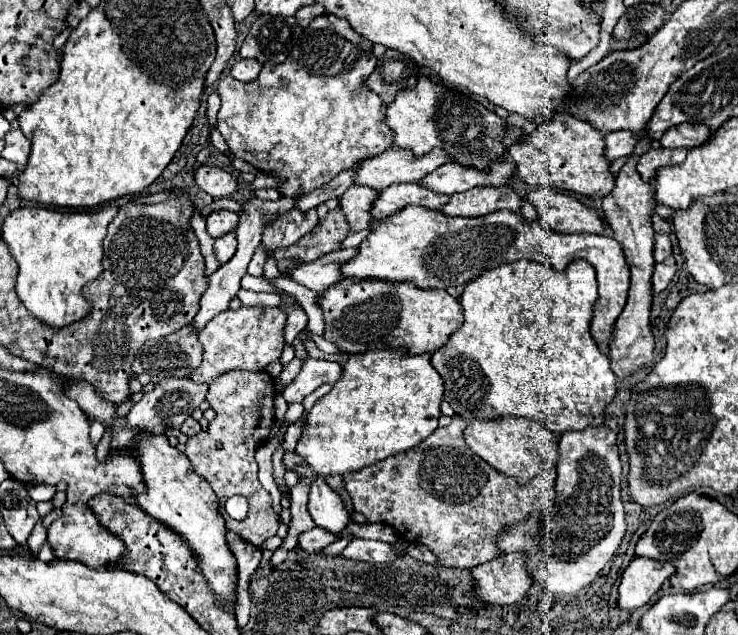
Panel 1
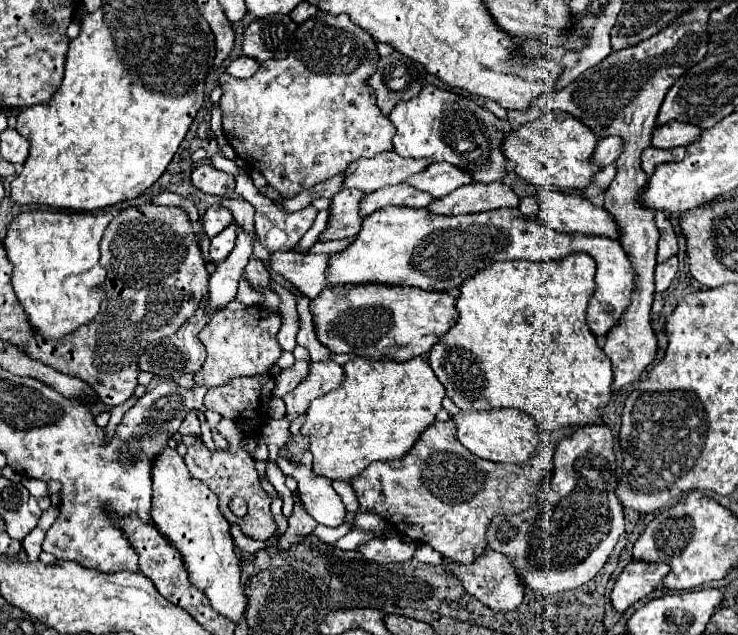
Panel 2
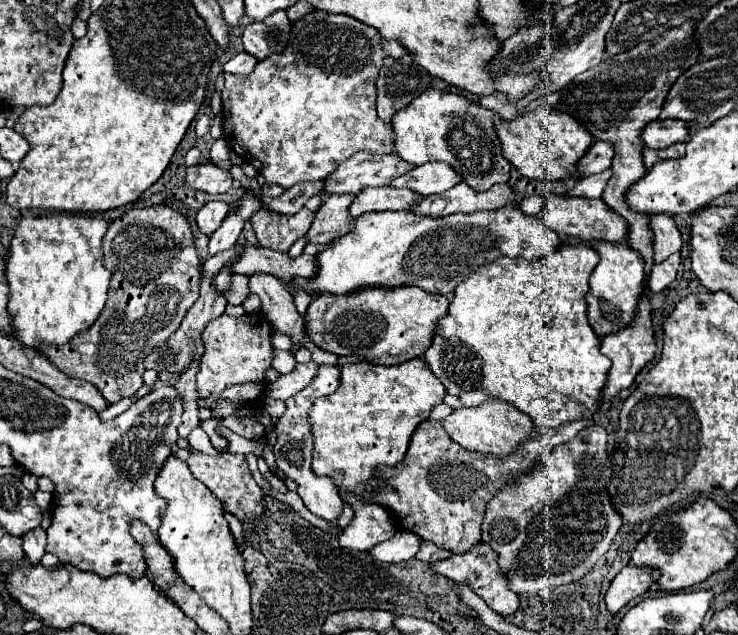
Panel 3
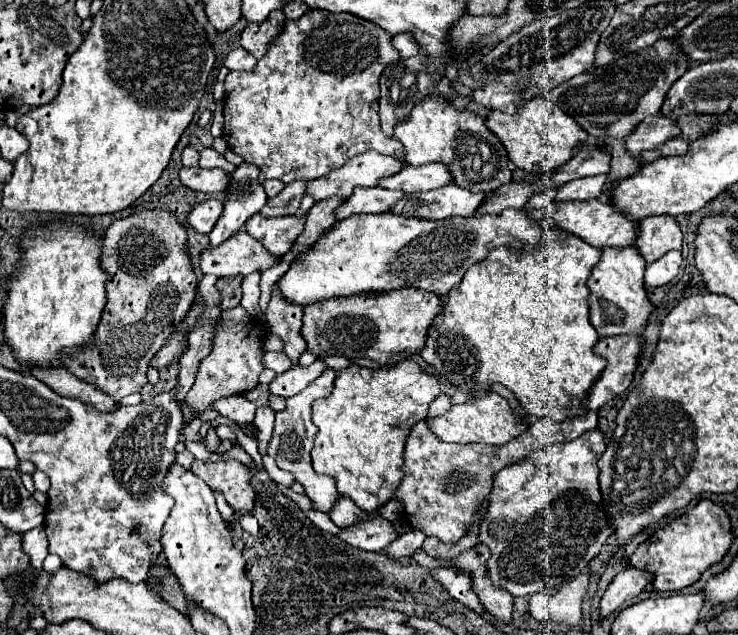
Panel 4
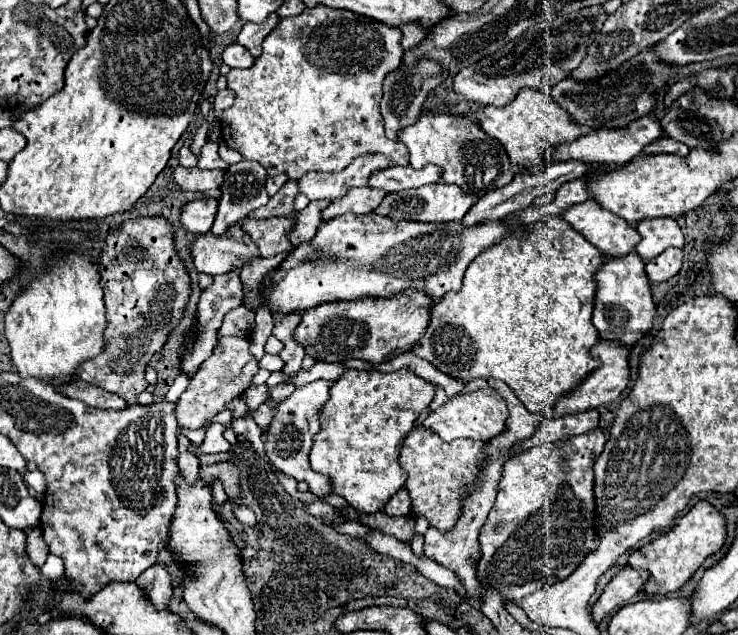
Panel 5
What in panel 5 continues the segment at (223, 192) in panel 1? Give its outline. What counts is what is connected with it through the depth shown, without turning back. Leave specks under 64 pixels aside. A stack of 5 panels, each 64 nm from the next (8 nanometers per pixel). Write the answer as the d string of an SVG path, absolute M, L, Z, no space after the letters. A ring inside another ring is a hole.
M178 166L174 170L174 182L186 192L206 192L220 188L222 174L224 170L200 170Z

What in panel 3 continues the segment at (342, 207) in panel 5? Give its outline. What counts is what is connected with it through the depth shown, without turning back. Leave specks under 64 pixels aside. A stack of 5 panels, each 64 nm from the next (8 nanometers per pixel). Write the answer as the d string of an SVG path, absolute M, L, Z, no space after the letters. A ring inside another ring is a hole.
M364 188L354 196L350 204L350 216L360 216L364 212L382 212L382 210L404 210L416 204L422 196L406 188Z

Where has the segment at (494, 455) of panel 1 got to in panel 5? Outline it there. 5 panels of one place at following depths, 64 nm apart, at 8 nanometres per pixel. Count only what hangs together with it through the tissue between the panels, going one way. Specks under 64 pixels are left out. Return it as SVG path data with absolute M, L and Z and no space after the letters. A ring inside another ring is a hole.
M480 388L474 392L460 392L450 396L438 410L430 412L424 420L426 428L434 428L442 440L456 440L456 438L474 438L488 442L490 438L498 436L504 430L508 418L506 402L498 396L494 388Z

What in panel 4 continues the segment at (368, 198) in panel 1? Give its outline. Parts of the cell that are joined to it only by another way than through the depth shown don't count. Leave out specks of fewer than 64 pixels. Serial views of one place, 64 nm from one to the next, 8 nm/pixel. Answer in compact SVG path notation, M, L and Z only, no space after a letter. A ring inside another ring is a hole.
M328 198L328 200L320 200L316 202L308 214L306 214L306 224L304 224L304 232L296 238L298 246L312 246L318 236L322 232L326 232L328 228L332 228L332 224L336 222L334 218L334 208L336 204L340 204L344 198Z

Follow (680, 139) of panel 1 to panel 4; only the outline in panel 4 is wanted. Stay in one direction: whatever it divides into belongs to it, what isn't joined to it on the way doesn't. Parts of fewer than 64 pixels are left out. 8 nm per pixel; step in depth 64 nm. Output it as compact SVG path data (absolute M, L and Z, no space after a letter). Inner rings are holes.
M646 116L628 134L628 140L624 140L624 148L628 148L628 154L640 156L644 150L656 148L664 140L670 140L678 134L680 130L676 128L676 120L666 118L666 116Z

